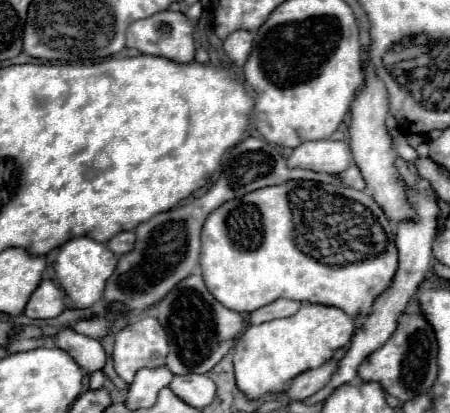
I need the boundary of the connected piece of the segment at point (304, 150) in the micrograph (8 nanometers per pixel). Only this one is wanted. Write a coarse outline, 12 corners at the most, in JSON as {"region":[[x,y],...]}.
{"region":[[307,141],[287,165],[331,175],[351,163],[349,145]]}

